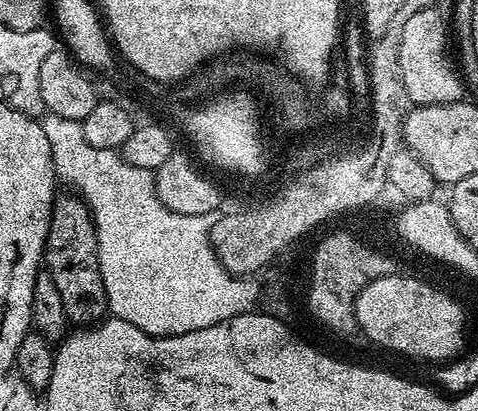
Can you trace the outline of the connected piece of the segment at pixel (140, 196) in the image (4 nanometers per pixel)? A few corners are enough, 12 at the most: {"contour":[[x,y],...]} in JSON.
{"contour":[[41,124],[95,220],[110,316],[151,337],[256,308],[210,216],[167,209],[154,172]]}

